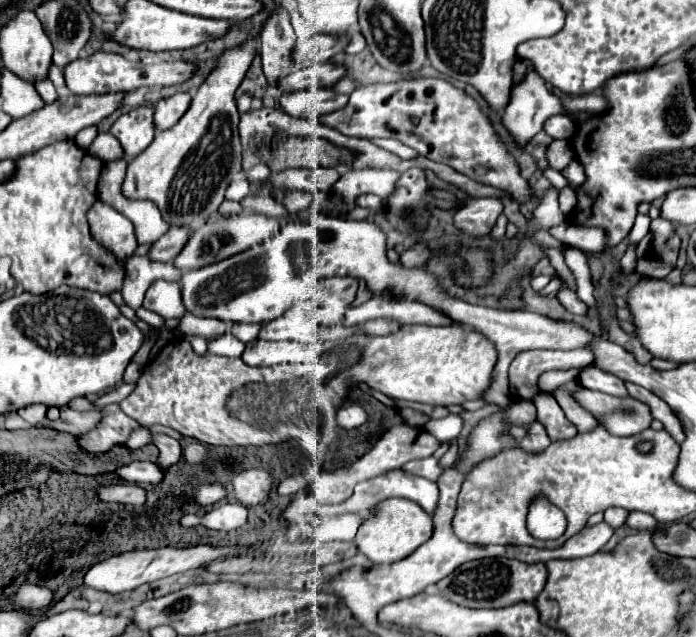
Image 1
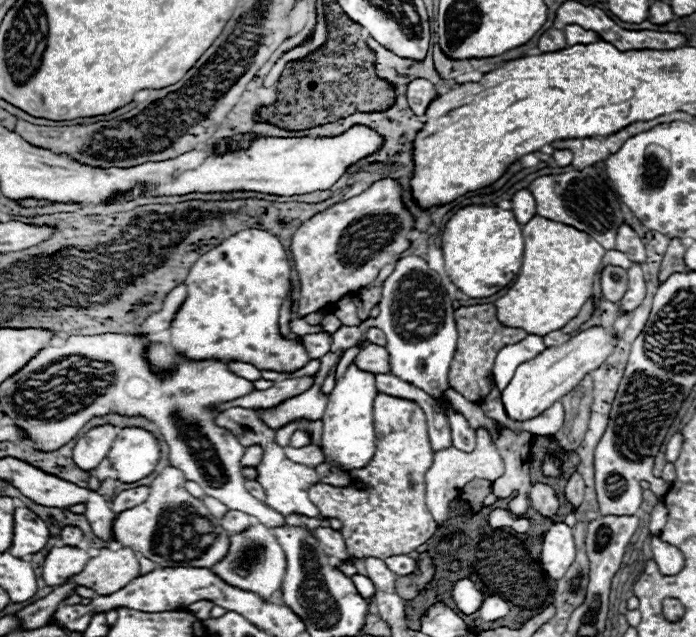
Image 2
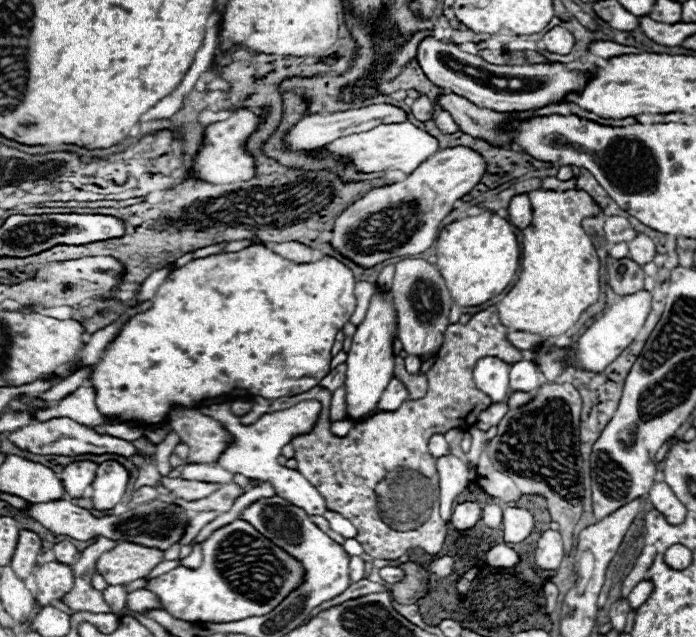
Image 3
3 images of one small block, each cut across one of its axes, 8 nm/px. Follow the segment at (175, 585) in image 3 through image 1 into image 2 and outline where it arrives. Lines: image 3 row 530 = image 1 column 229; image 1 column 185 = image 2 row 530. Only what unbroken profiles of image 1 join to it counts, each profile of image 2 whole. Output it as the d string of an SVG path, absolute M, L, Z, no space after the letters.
M256 524L240 534L230 536L230 550L228 550L226 558L222 562L218 562L212 570L224 582L238 586L242 590L250 590L250 592L258 594L262 600L270 600L270 596L280 588L280 582L284 578L284 570L286 570L284 550L280 548L280 544L270 528L266 528L264 524Z

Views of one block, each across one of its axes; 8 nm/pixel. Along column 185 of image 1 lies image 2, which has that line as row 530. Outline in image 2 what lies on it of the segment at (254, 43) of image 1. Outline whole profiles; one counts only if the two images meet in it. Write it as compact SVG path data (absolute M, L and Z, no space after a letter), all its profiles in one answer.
M164 468L154 482L150 484L150 496L146 502L142 502L140 506L128 508L122 514L116 516L114 522L114 538L118 544L122 546L130 546L132 550L140 552L144 558L160 564L160 566L204 566L204 568L212 568L214 564L218 564L230 548L230 534L220 526L220 520L216 516L210 514L210 510L194 496L190 496L184 488L186 478L182 476L182 472L178 468Z

